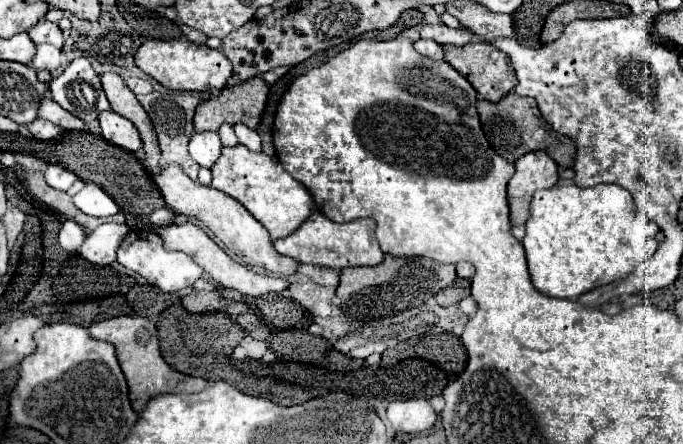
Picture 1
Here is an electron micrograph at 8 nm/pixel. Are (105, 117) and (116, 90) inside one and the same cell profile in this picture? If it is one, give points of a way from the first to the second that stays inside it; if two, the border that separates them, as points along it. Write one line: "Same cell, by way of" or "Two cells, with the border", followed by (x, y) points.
Two cells, with the border (111, 109), (120, 114), (120, 116), (130, 120), (136, 126), (143, 142), (143, 148)

